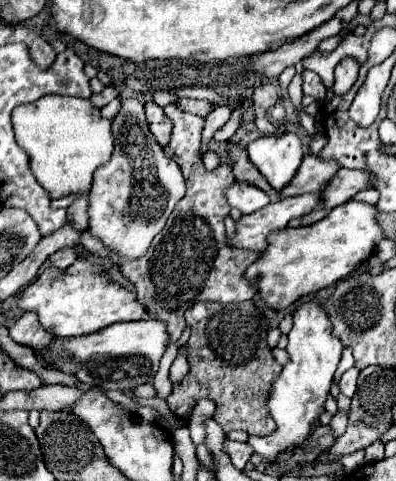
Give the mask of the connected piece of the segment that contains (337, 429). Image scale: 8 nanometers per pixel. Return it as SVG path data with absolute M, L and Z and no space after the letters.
M338 410L338 414L332 416L330 426L332 426L332 430L334 430L334 436L340 436L340 434L344 432L346 420L348 420L348 412L344 412L344 410Z

